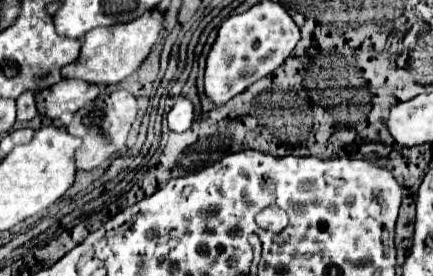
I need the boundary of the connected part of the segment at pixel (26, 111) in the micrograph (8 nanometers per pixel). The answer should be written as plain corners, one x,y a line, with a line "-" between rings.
30,92
22,94
18,100
16,100
16,120
17,121
28,121
32,120
36,116
36,106
34,106
34,96

